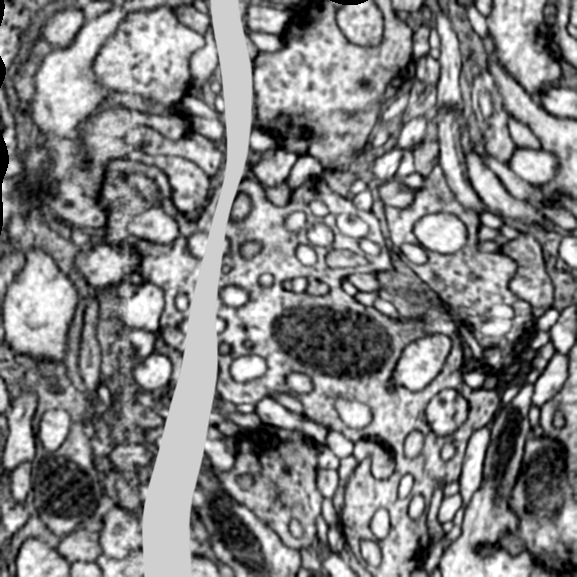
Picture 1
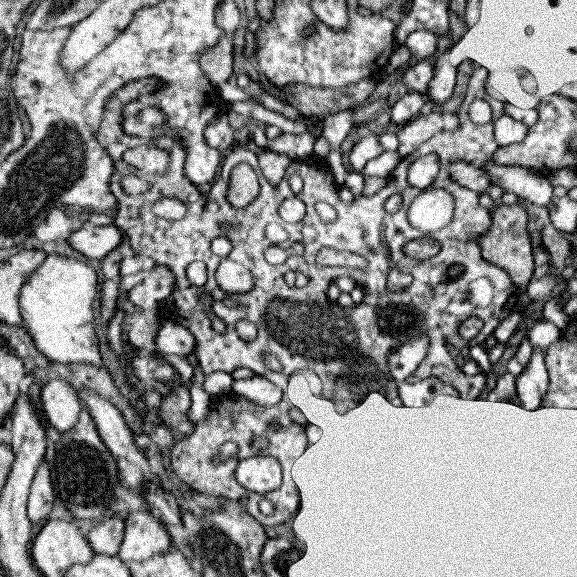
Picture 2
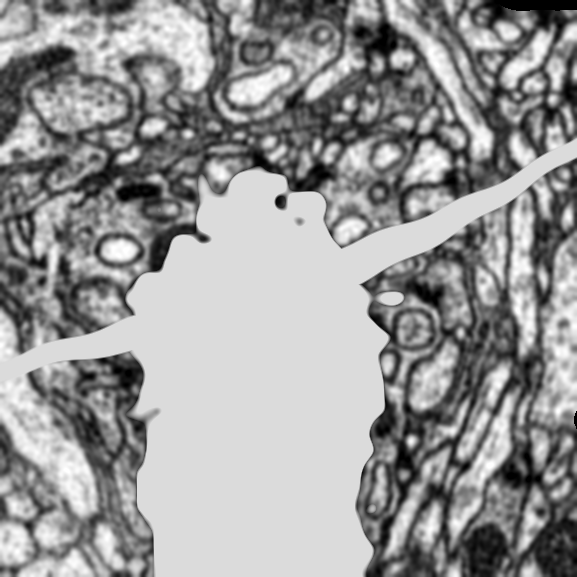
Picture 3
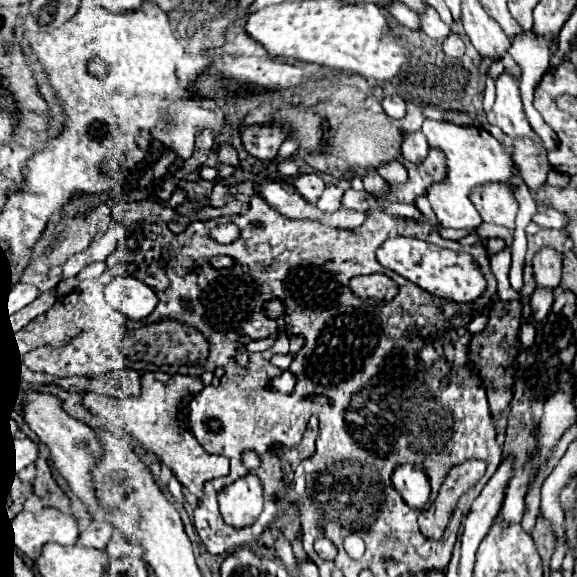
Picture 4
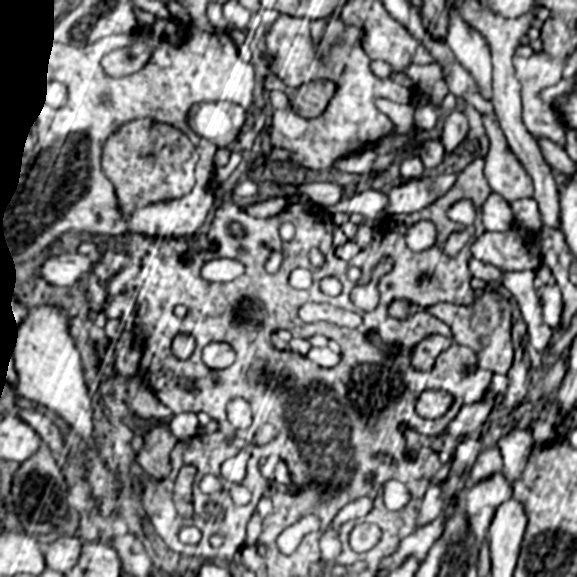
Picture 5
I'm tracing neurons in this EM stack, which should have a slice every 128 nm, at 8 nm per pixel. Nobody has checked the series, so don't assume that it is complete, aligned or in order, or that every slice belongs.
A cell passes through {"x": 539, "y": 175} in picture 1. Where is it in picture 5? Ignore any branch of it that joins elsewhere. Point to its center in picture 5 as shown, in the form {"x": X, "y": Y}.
{"x": 498, "y": 217}

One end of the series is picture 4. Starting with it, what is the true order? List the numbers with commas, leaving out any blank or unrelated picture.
4, 3, 5, 2, 1

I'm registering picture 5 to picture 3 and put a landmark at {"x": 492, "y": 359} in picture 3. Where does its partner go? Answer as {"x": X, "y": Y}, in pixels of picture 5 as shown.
{"x": 534, "y": 395}

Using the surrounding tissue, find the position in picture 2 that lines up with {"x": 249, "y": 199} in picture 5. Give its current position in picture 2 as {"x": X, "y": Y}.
{"x": 255, "y": 147}

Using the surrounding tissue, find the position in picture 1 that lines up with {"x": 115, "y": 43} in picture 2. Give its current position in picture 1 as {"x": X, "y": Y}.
{"x": 108, "y": 55}

